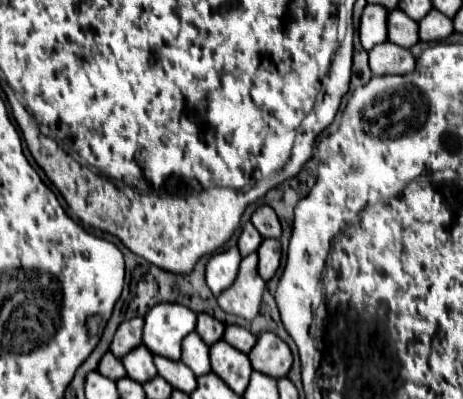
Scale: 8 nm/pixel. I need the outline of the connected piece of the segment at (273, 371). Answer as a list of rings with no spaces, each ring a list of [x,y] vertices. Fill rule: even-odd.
[[[261,332],[257,336],[257,344],[249,352],[251,368],[267,374],[271,378],[283,378],[287,376],[293,356],[289,346],[273,332]]]

